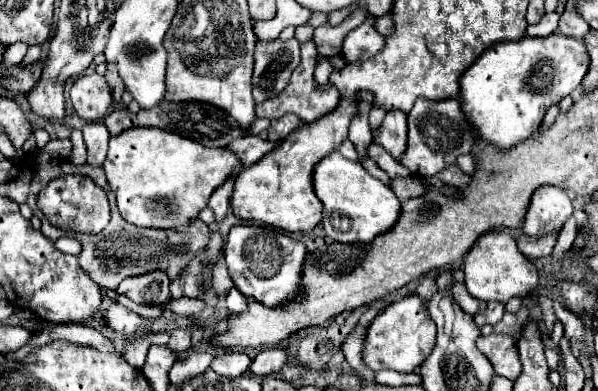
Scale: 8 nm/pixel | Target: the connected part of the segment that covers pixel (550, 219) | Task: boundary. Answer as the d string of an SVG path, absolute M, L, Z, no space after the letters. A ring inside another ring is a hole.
M542 186L532 194L522 232L530 236L546 236L554 228L562 228L572 214L572 202L566 190L556 186Z

